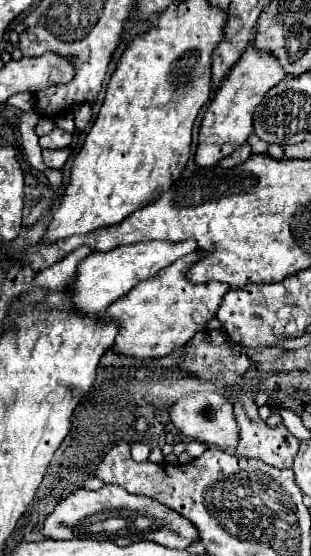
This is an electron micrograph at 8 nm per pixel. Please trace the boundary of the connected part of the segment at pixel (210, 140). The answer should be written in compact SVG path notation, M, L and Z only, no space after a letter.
M252 44L240 54L238 62L230 68L228 76L224 78L222 86L218 88L212 104L208 106L202 126L200 126L200 144L196 148L196 164L206 168L214 166L224 156L230 156L238 146L242 146L248 136L252 134L252 114L254 108L260 104L264 94L276 86L282 78L286 78L284 68L278 64L278 60L268 52L258 52Z

